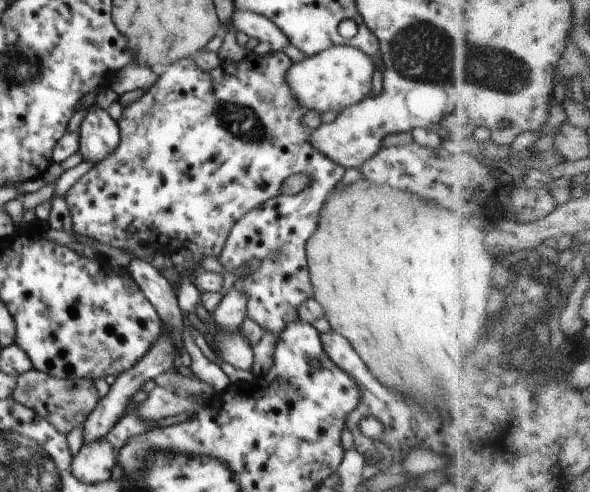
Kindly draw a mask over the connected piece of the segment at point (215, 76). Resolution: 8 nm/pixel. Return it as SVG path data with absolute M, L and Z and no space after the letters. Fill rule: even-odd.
M260 50L249 52L241 61L236 62L221 62L215 69L209 71L203 71L199 65L197 65L195 57L185 58L172 64L169 64L169 69L165 71L165 73L158 76L157 81L146 91L143 96L138 99L138 101L133 101L130 104L123 107L122 116L118 120L118 126L120 131L120 140L119 145L115 148L115 151L112 151L101 163L96 163L92 169L90 169L87 173L85 173L67 192L66 196L63 199L67 202L70 216L72 217L74 227L73 230L77 233L81 233L81 235L85 235L90 238L94 238L103 242L104 244L110 245L111 247L117 249L123 249L123 251L128 251L127 249L136 249L135 255L140 254L145 250L146 247L151 245L157 245L159 237L161 241L177 241L177 247L179 247L179 243L181 243L181 247L185 249L190 249L195 257L199 256L213 256L218 257L220 264L223 264L225 269L235 269L235 261L241 265L241 263L246 263L245 261L251 261L251 257L261 257L261 265L259 265L258 269L254 271L252 274L247 274L243 276L238 281L235 281L234 287L237 288L241 293L244 293L247 296L247 315L251 318L257 325L262 327L264 332L269 332L273 334L276 339L280 337L283 333L283 330L288 326L291 322L301 321L298 314L298 307L309 298L313 297L313 288L310 280L310 273L308 270L308 259L306 258L306 243L308 239L311 237L311 234L317 229L319 223L319 212L323 202L328 198L327 193L329 193L332 189L334 189L338 182L341 181L346 169L337 165L332 159L329 159L327 156L324 156L322 153L319 153L310 142L311 130L308 130L302 123L301 118L307 113L306 109L297 103L297 100L293 97L291 90L286 82L286 73L288 69L291 67L291 59L283 52L283 50L279 50L276 52L269 51L267 55L261 55ZM293 174L305 174L312 181L310 186L307 186L303 191L296 193L295 195L287 195L280 193L281 184ZM255 229L265 229L263 233L261 233L261 237L259 237L259 245L255 245Z

